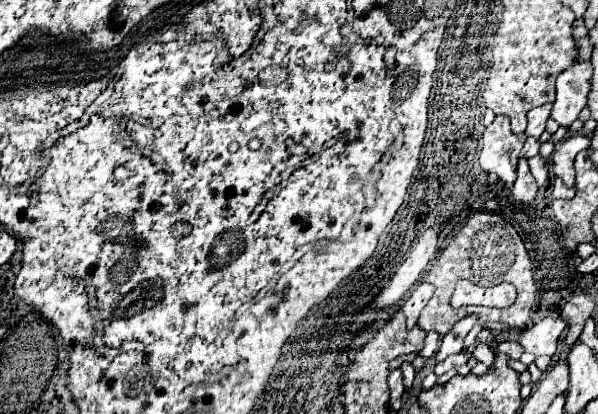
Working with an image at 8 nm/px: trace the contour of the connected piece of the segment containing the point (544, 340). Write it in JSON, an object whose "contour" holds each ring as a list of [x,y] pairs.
{"contour":[[[546,317],[532,327],[522,329],[518,343],[524,347],[526,353],[532,355],[554,355],[556,353],[556,343],[562,331],[566,329],[566,321],[560,317]]]}

